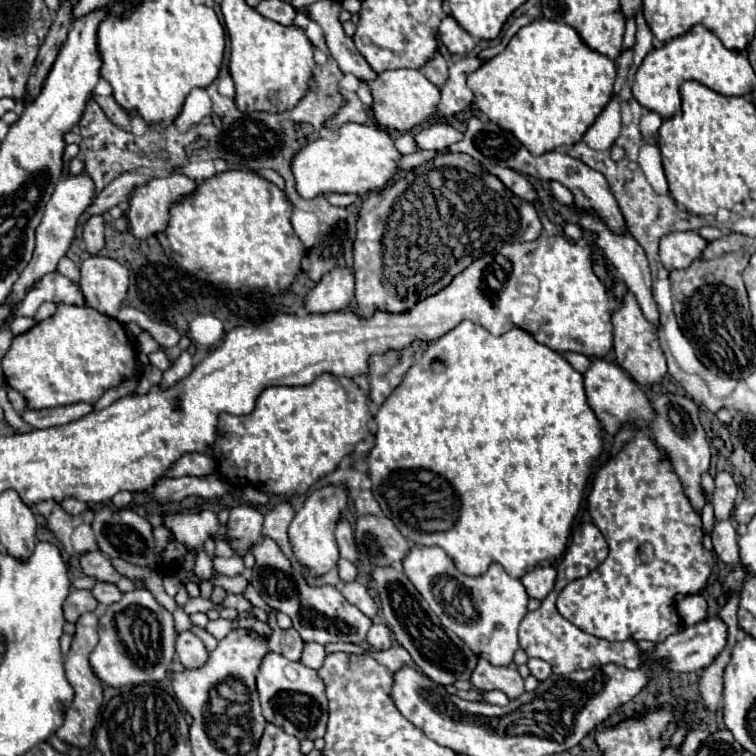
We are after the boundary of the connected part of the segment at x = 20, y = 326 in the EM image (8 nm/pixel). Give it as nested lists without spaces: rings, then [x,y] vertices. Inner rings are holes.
[[[14,317],[14,319],[10,321],[10,331],[12,331],[14,335],[20,335],[20,333],[26,333],[28,329],[32,329],[34,325],[36,325],[34,319],[28,319],[28,317]]]

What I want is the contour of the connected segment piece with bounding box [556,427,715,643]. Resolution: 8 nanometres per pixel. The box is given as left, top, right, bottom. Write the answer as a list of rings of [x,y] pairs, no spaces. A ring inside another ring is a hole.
[[[648,427],[636,429],[634,437],[600,467],[588,493],[588,511],[592,515],[592,521],[604,533],[610,553],[598,569],[582,579],[568,583],[562,589],[556,601],[560,615],[582,631],[606,641],[646,639],[658,643],[668,635],[678,633],[682,629],[682,623],[676,613],[674,597],[678,593],[698,593],[711,574],[715,558],[713,552],[704,549],[702,545],[704,531],[700,513],[684,495],[684,487],[674,473],[670,459],[658,449]],[[644,547],[652,547],[652,555],[648,555]]]

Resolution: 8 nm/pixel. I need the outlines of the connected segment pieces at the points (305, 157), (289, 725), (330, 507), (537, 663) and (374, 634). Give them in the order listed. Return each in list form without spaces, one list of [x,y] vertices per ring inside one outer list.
[[[348,123],[338,129],[336,139],[316,139],[302,145],[292,157],[294,187],[302,199],[314,199],[328,193],[354,193],[366,195],[384,189],[398,173],[396,161],[402,155],[396,151],[390,135],[376,125]]]
[[[268,653],[260,665],[256,683],[262,713],[268,723],[282,727],[288,735],[294,735],[296,739],[314,741],[318,737],[324,737],[328,721],[328,699],[324,693],[324,683],[314,669],[304,667],[300,661],[288,661],[282,655]]]
[[[326,485],[322,489],[312,491],[306,497],[304,507],[292,519],[292,525],[288,529],[292,551],[296,559],[310,569],[312,577],[322,577],[338,563],[338,545],[334,539],[334,529],[336,529],[336,521],[344,515],[344,509],[346,509],[346,489]]]
[[[528,659],[526,665],[530,667],[530,673],[532,673],[538,681],[544,681],[544,679],[548,679],[548,677],[552,675],[550,665],[548,665],[546,661],[542,661],[542,659]]]
[[[372,625],[366,641],[374,651],[384,651],[384,649],[390,649],[392,645],[392,633],[386,625]]]

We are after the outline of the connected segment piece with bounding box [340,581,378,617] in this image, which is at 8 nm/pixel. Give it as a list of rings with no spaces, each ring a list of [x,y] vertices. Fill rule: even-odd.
[[[358,581],[342,583],[342,587],[340,587],[340,593],[344,595],[344,599],[346,599],[348,603],[356,605],[356,607],[358,607],[358,609],[360,609],[364,615],[368,615],[368,617],[374,617],[374,615],[376,615],[378,607],[376,607],[374,599],[368,595],[366,587],[364,587],[364,585],[360,585]]]

